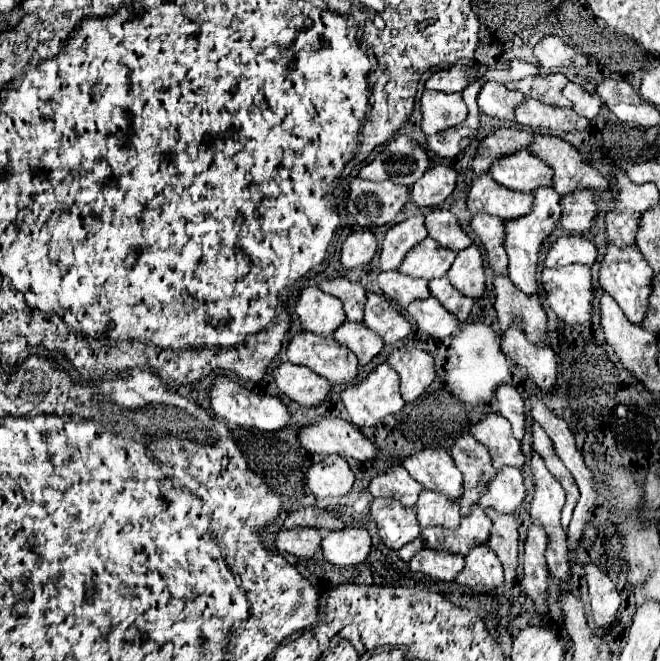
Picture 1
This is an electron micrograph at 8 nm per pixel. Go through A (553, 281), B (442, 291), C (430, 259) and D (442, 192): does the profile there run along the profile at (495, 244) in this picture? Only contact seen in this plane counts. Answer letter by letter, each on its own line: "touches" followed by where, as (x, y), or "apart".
A: apart
B: apart
C: apart
D: apart

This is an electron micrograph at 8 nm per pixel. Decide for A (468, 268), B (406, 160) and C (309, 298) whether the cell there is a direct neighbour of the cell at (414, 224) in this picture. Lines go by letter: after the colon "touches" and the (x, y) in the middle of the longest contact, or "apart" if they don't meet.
A: apart
B: apart
C: apart

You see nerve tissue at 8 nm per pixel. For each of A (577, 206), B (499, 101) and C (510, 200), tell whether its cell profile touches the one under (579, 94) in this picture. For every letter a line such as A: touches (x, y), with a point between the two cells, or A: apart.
A: apart
B: apart
C: apart

